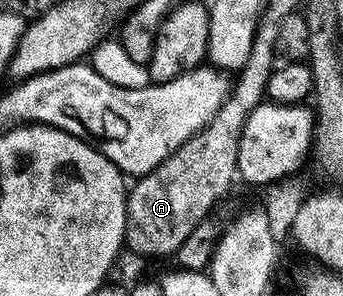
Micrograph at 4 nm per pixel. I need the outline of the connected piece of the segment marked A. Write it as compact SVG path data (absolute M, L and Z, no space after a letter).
M257 41L253 43L250 49L250 57L246 65L240 68L238 78L240 80L233 82L230 87L228 100L223 103L212 120L202 130L197 133L193 139L183 143L176 152L168 159L162 161L149 175L141 175L131 184L128 196L128 227L124 231L127 250L137 251L140 255L168 255L175 256L178 245L194 233L194 229L199 223L209 218L213 214L212 210L216 207L216 202L227 193L232 187L232 182L237 182L238 172L238 145L242 137L242 129L246 125L246 117L259 103L265 102L266 81L274 69L272 63L274 56L274 47L271 42L263 43Z

